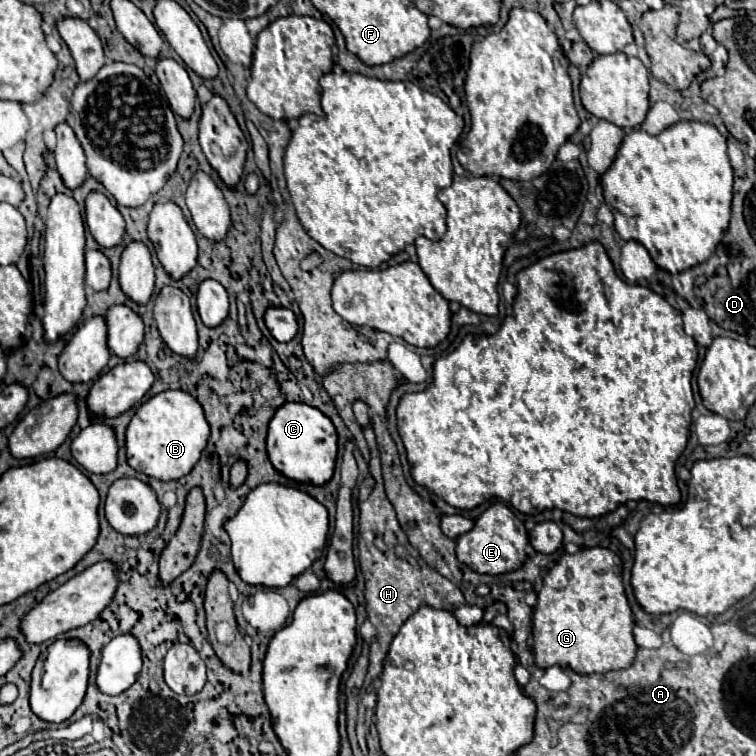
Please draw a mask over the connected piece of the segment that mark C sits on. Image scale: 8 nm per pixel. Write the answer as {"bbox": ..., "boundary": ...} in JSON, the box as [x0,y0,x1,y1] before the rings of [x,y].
{"bbox":[268,403,338,485],"boundary":[[[306,403],[282,405],[270,421],[268,457],[278,473],[296,483],[324,485],[332,479],[338,451],[338,435],[332,421]]]}

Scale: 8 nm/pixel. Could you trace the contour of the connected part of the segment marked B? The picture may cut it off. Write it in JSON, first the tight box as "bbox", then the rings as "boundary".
{"bbox":[126,391,210,481],"boundary":[[[162,391],[144,401],[126,427],[126,461],[148,477],[176,481],[192,471],[210,437],[210,425],[204,419],[202,405],[186,391]]]}

